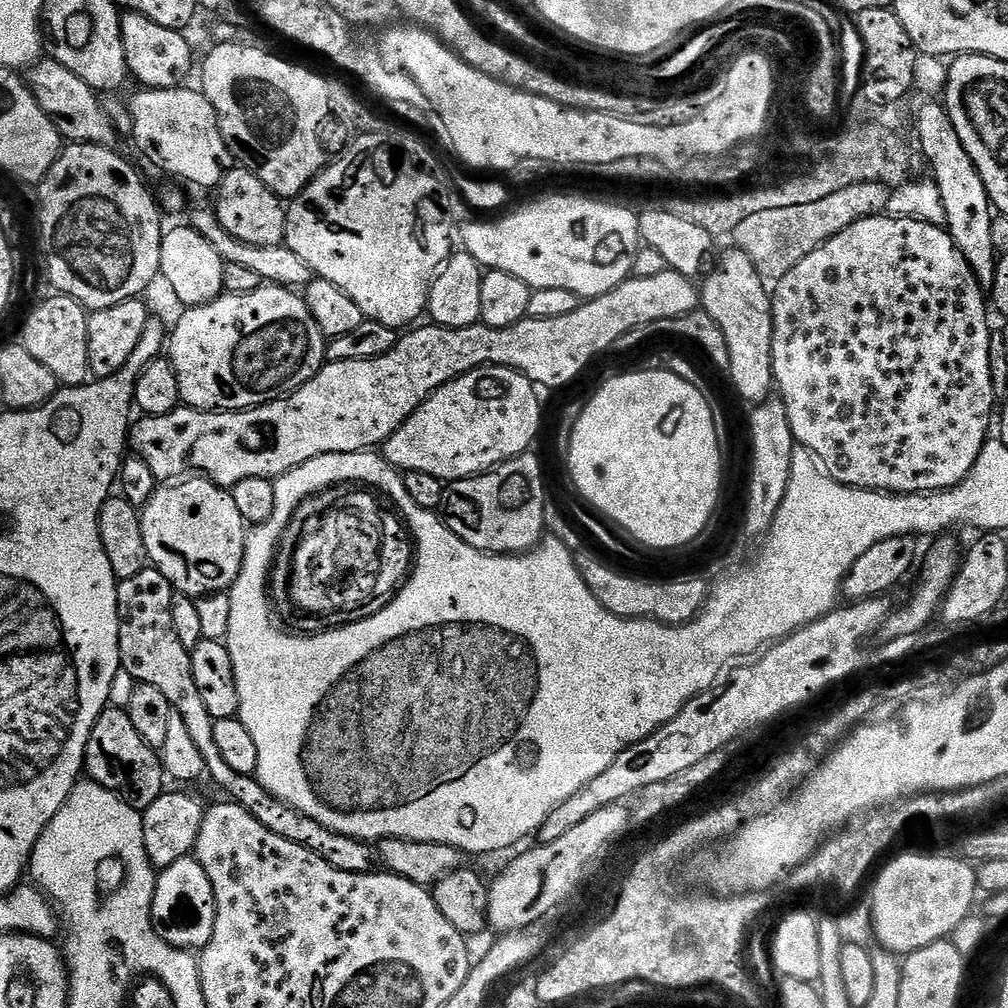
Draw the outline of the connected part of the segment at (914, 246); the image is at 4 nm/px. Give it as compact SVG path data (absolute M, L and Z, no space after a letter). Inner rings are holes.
M887 214L883 216L871 216L862 218L854 222L854 226L846 226L842 234L834 234L830 242L818 246L814 254L806 254L790 274L786 274L781 280L775 281L770 292L772 298L772 321L774 322L774 338L772 339L772 378L775 385L780 388L781 396L786 406L786 418L790 418L790 430L792 439L801 448L808 448L812 455L820 461L823 469L828 475L833 476L840 484L845 484L851 488L867 488L870 492L887 492L889 494L903 494L915 496L925 492L944 492L948 488L953 488L955 484L961 484L970 474L982 446L990 439L988 427L994 424L994 409L998 404L998 397L992 385L992 375L990 374L990 346L992 345L993 329L988 329L989 305L986 303L985 289L980 287L979 282L974 278L974 270L962 258L962 250L954 242L954 238L949 234L947 227L939 224L927 224L921 220L911 220L910 218L896 218Z

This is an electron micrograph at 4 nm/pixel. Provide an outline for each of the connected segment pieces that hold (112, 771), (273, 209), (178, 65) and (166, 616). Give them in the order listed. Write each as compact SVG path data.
M116 710L113 713L112 717L101 719L92 731L84 751L84 772L92 775L89 777L103 788L115 790L132 808L143 810L166 790L160 753L144 741L138 730L134 730L134 722L130 722L127 711Z
M239 166L225 172L218 195L214 211L226 234L234 234L238 242L246 242L250 246L278 246L284 243L285 205L281 197L274 195L253 172Z
M125 11L120 18L120 30L122 32L122 50L126 54L126 62L131 79L137 80L137 85L149 88L178 88L185 83L188 75L193 75L194 64L192 68L192 48L188 45L188 40L183 35L183 31L166 26L158 26L150 18L146 18L137 12Z
M149 566L143 568L138 574L134 574L134 578L119 581L116 589L118 590L118 622L120 623L118 626L120 667L123 671L129 672L133 680L154 686L154 690L158 690L158 694L162 694L162 698L166 698L169 709L182 714L182 722L186 722L186 730L190 730L190 738L193 740L194 746L198 746L198 751L204 759L207 779L212 779L228 795L225 797L231 803L242 806L242 810L254 814L254 818L258 818L258 822L262 822L262 826L266 826L266 830L270 830L270 834L278 834L278 838L286 838L286 842L306 846L306 850L318 854L318 858L322 858L322 862L330 862L330 866L334 866L334 870L346 870L350 874L373 871L378 864L378 852L369 841L355 840L346 834L338 834L334 830L314 822L314 818L306 818L306 814L294 810L289 804L275 800L256 781L255 776L238 774L238 770L234 770L231 766L226 766L226 762L222 762L222 754L219 753L218 746L214 743L214 720L210 710L206 710L206 706L202 703L202 694L198 694L198 685L194 682L194 670L190 670L191 651L186 646L182 646L182 642L178 642L178 634L174 630L172 618L174 589L168 579L157 568Z

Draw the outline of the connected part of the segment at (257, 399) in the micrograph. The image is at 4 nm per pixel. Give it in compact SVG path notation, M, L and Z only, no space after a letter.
M268 282L248 294L221 294L208 304L193 304L185 307L183 311L176 329L173 332L171 329L170 332L170 352L172 348L170 359L178 374L181 401L187 407L198 408L201 412L245 412L248 408L257 408L259 404L269 404L271 400L281 399L289 392L301 388L306 381L314 378L314 374L319 372L326 363L326 337L322 334L318 322L314 322L303 295L291 288L281 288L279 284Z

